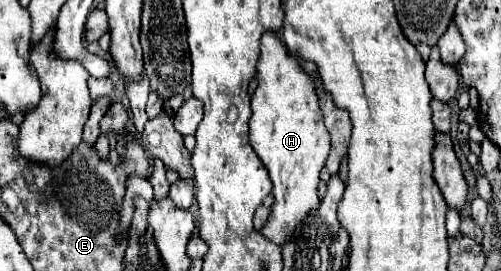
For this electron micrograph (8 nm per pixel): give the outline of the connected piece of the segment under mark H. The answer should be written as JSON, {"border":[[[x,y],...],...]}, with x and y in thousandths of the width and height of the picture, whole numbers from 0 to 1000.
{"border":[[[525,122],[509,284],[513,328],[501,365],[505,432],[497,446],[497,528],[533,616],[549,720],[541,808],[521,860],[561,904],[577,882],[577,852],[637,749],[633,683],[637,631],[657,565],[657,483],[645,454],[645,410],[637,402],[629,284],[601,255],[597,210],[569,173],[557,122]]]}

